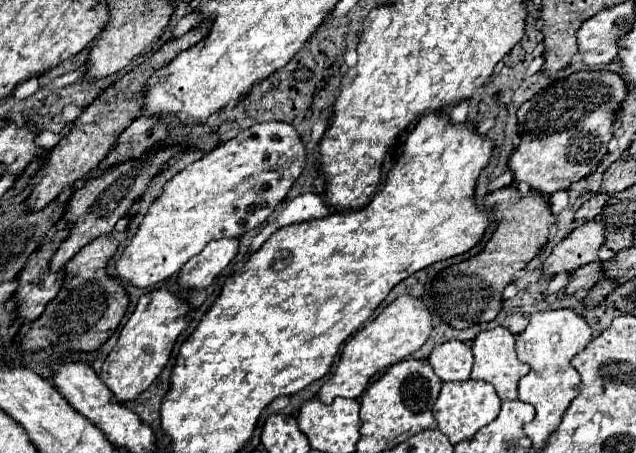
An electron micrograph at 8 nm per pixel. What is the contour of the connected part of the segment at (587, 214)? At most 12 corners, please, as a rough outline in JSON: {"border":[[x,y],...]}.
{"border":[[595,194],[575,212],[577,222],[593,220],[609,200]]}

